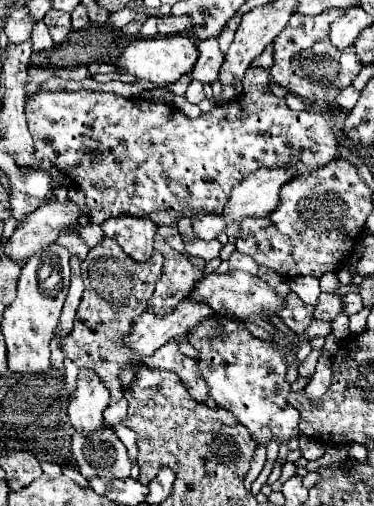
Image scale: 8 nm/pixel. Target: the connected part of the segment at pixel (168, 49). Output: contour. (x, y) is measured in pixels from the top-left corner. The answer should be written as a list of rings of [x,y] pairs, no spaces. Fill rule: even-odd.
[[[167,36],[167,38],[135,38],[131,40],[121,56],[115,60],[115,68],[119,74],[131,74],[137,80],[147,80],[153,86],[171,86],[177,82],[187,70],[191,70],[191,64],[195,64],[197,58],[197,46],[187,36]]]

